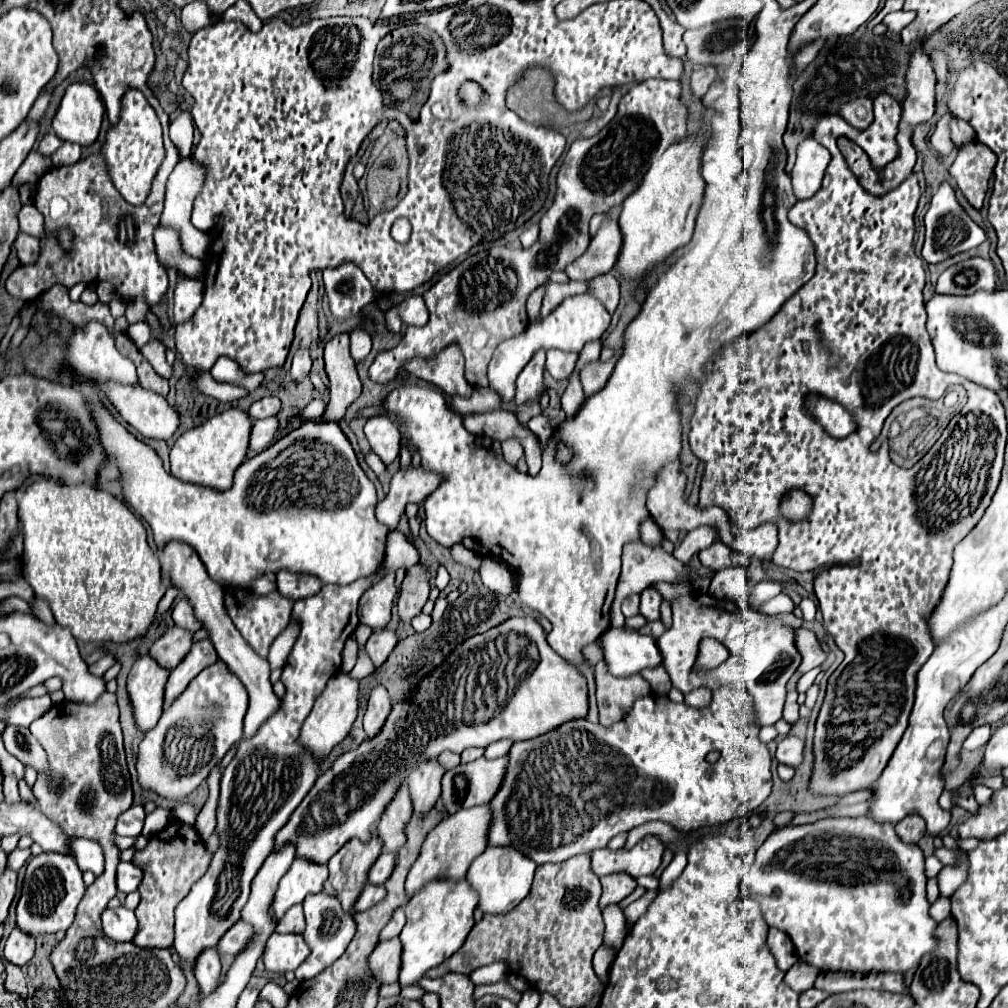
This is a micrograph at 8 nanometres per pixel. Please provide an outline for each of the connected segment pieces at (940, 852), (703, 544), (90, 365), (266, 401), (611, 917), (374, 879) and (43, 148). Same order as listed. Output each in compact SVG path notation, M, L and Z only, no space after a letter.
M946 847L936 849L934 855L936 855L944 865L956 865L956 863L958 863L958 853L956 853L956 851L950 851L950 849L946 849Z
M704 527L704 529L694 529L694 531L690 531L690 533L684 537L684 541L674 549L672 555L674 555L680 563L688 565L694 553L710 547L716 539L718 539L718 537L714 537L714 529L706 529L706 527Z
M90 321L82 327L74 327L72 335L66 339L66 357L68 357L68 363L74 369L78 369L78 373L86 373L86 377L98 377L100 381L114 379L124 385L138 383L134 363L118 353L114 339L110 337L110 333L106 333L106 327L102 323Z
M264 397L260 401L256 401L250 409L248 415L252 419L266 419L266 417L274 417L280 411L280 399L278 397Z
M604 909L602 911L604 915L604 925L606 925L606 931L604 931L604 943L602 945L610 945L614 951L618 951L622 947L622 941L626 937L626 921L624 921L624 913L622 909Z
M382 853L368 873L368 883L382 885L390 877L390 869L394 869L394 853Z
M48 133L48 135L44 135L44 137L42 137L38 151L40 151L40 153L44 153L44 155L52 155L60 145L62 145L62 141L60 141L54 133Z

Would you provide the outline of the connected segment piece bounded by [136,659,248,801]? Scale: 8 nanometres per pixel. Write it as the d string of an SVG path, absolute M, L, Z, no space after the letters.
M224 661L200 671L190 685L162 711L158 725L146 731L138 755L138 779L146 789L156 789L166 799L180 801L190 795L208 773L220 763L242 735L242 721L248 709L248 693L242 681L228 669Z

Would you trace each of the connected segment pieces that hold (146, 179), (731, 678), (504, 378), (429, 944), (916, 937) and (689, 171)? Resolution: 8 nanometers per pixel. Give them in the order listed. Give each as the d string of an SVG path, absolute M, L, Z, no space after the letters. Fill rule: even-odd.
M128 89L122 99L120 121L118 125L110 127L106 143L102 147L102 155L108 163L114 187L130 205L142 205L146 201L150 193L150 181L154 179L154 173L162 163L162 153L162 127L154 109L148 105L146 97L140 91Z
M678 595L672 601L672 613L672 629L656 639L662 653L662 665L670 675L672 687L686 695L698 687L708 687L714 691L722 685L744 685L756 701L760 725L774 725L778 719L782 719L786 683L802 661L794 641L794 627L782 623L782 619L760 615L744 601L738 605L736 601L718 601L710 595ZM704 637L720 641L730 655L716 669L696 671L694 663L698 657L698 645Z
M586 293L586 295L568 297L542 323L528 325L528 329L524 329L518 337L506 339L506 341L502 341L498 345L498 349L494 351L494 357L492 357L490 365L488 365L488 383L490 383L490 389L498 393L502 403L514 401L516 377L520 375L520 371L526 367L526 363L530 361L530 357L538 349L560 349L560 351L580 353L582 347L588 341L600 339L602 333L608 329L608 325L610 325L610 313L604 309L604 305L594 295Z
M434 879L426 883L414 897L404 905L406 925L400 933L402 941L402 971L400 985L414 985L424 973L444 959L452 957L466 941L466 935L474 927L474 909L478 905L478 893L466 879Z
M828 817L828 819L820 819L820 821L816 821L816 823L810 823L810 825L798 825L798 827L784 827L784 829L778 829L778 831L776 831L776 833L772 833L772 835L764 841L764 845L756 851L756 861L754 861L754 865L748 869L748 873L742 877L740 887L742 887L742 897L744 897L744 899L754 899L754 901L758 901L758 903L760 903L762 917L764 917L764 921L768 923L768 927L776 927L776 929L784 931L784 933L792 939L792 943L794 943L796 957L798 957L800 961L804 961L804 963L808 963L808 965L816 967L818 971L850 971L850 973L870 973L870 971L876 971L876 973L904 973L904 971L908 971L908 969L916 967L916 965L918 965L918 961L922 959L922 955L926 955L926 953L928 953L930 949L934 949L934 945L936 945L936 939L932 937L936 923L934 923L934 919L928 915L930 903L928 903L928 899L926 899L924 855L922 855L922 851L918 849L918 845L906 845L906 843L902 843L902 841L900 841L900 837L896 835L896 831L894 831L894 827L892 827L890 823L878 823L878 821L874 821L872 817Z
M688 133L682 141L670 145L664 155L650 165L640 187L622 203L622 251L614 267L620 277L640 281L648 269L662 263L678 247L686 245L692 239L694 221L702 207L706 187L700 175L704 145L706 135L702 133Z

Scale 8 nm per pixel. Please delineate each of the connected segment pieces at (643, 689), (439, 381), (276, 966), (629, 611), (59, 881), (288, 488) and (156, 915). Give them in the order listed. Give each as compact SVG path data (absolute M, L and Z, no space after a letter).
M606 665L594 667L596 677L596 701L600 713L600 725L610 727L624 719L638 697L650 695L646 679L618 679L606 673Z
M458 343L442 349L436 357L422 359L422 357L412 357L406 361L404 369L418 377L424 379L436 387L440 387L446 395L460 395L460 397L470 397L472 395L472 385L464 377L464 355L458 347Z
M272 933L272 937L266 943L264 949L264 965L268 971L286 973L298 969L310 955L308 945L304 943L302 935L278 935Z
M628 595L622 601L622 613L624 613L624 617L638 615L638 605L640 605L640 595Z
M42 853L32 857L26 865L26 875L22 883L22 897L16 907L16 927L26 935L54 935L66 931L76 917L76 907L82 901L86 885L82 881L82 871L76 859L62 857L58 853Z
M76 385L76 389L82 389L82 393L86 393L86 399L90 403L90 411L94 415L94 421L98 425L98 431L100 431L100 443L108 455L108 461L114 463L122 477L120 481L124 483L124 495L126 495L126 501L136 509L136 513L140 513L144 517L144 521L152 527L152 533L154 533L154 541L158 547L162 547L166 541L170 539L178 539L178 541L184 541L188 545L192 545L198 553L198 557L202 559L208 575L218 581L220 585L226 585L226 587L244 587L248 589L250 583L264 571L278 571L278 569L290 569L294 573L308 573L308 575L316 575L322 583L332 583L332 585L346 585L346 583L352 583L356 579L362 579L362 577L372 577L376 573L382 571L382 561L384 561L384 551L386 551L386 537L388 537L388 527L378 523L376 515L374 515L374 509L376 509L376 487L374 483L364 475L364 471L360 469L358 461L356 461L356 455L346 439L346 435L340 431L340 427L336 423L322 423L322 425L316 425L316 423L304 423L300 425L298 429L294 429L292 433L288 433L286 437L278 439L274 445L270 445L270 449L262 451L258 457L252 457L248 461L242 463L242 467L236 471L236 481L232 485L232 489L228 491L216 491L216 489L210 489L210 487L200 487L200 485L192 485L192 483L182 483L180 479L172 477L170 473L164 471L162 467L162 461L160 457L154 453L152 447L148 447L146 443L138 441L136 437L132 437L120 423L116 423L116 419L104 409L104 405L100 403L98 399L98 389L90 389L90 385Z
M170 821L166 829L152 835L148 845L142 851L136 851L132 863L142 869L144 877L138 887L140 905L136 907L138 933L134 937L134 945L140 949L168 949L174 941L174 909L190 887L208 871L212 861L212 853L208 853L204 841L198 837L198 831L190 825L182 825L180 821Z

